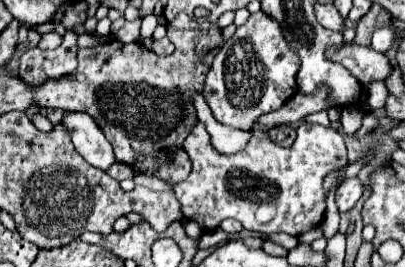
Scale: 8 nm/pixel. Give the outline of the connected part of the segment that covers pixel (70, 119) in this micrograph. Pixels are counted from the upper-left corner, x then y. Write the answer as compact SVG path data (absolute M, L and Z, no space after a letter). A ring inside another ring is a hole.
M63 111L61 125L65 125L65 129L71 133L75 149L93 167L107 171L109 165L117 161L103 131L97 127L97 123L93 123L89 115L79 111Z

